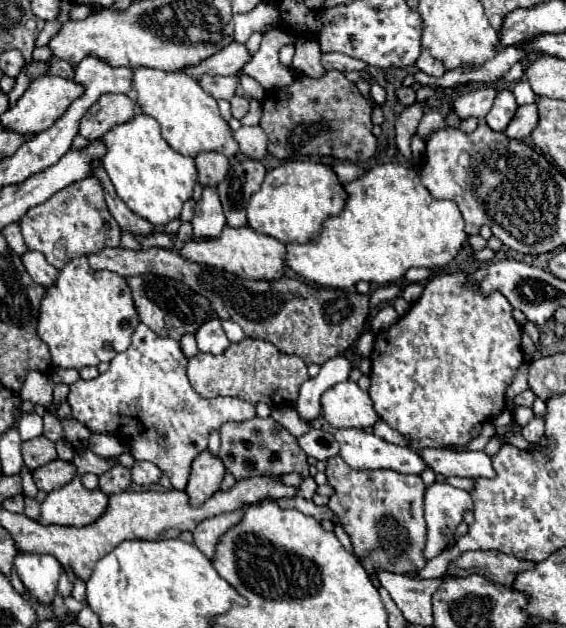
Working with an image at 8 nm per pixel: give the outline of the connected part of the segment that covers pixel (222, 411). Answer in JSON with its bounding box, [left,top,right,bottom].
[69,322,255,490]

